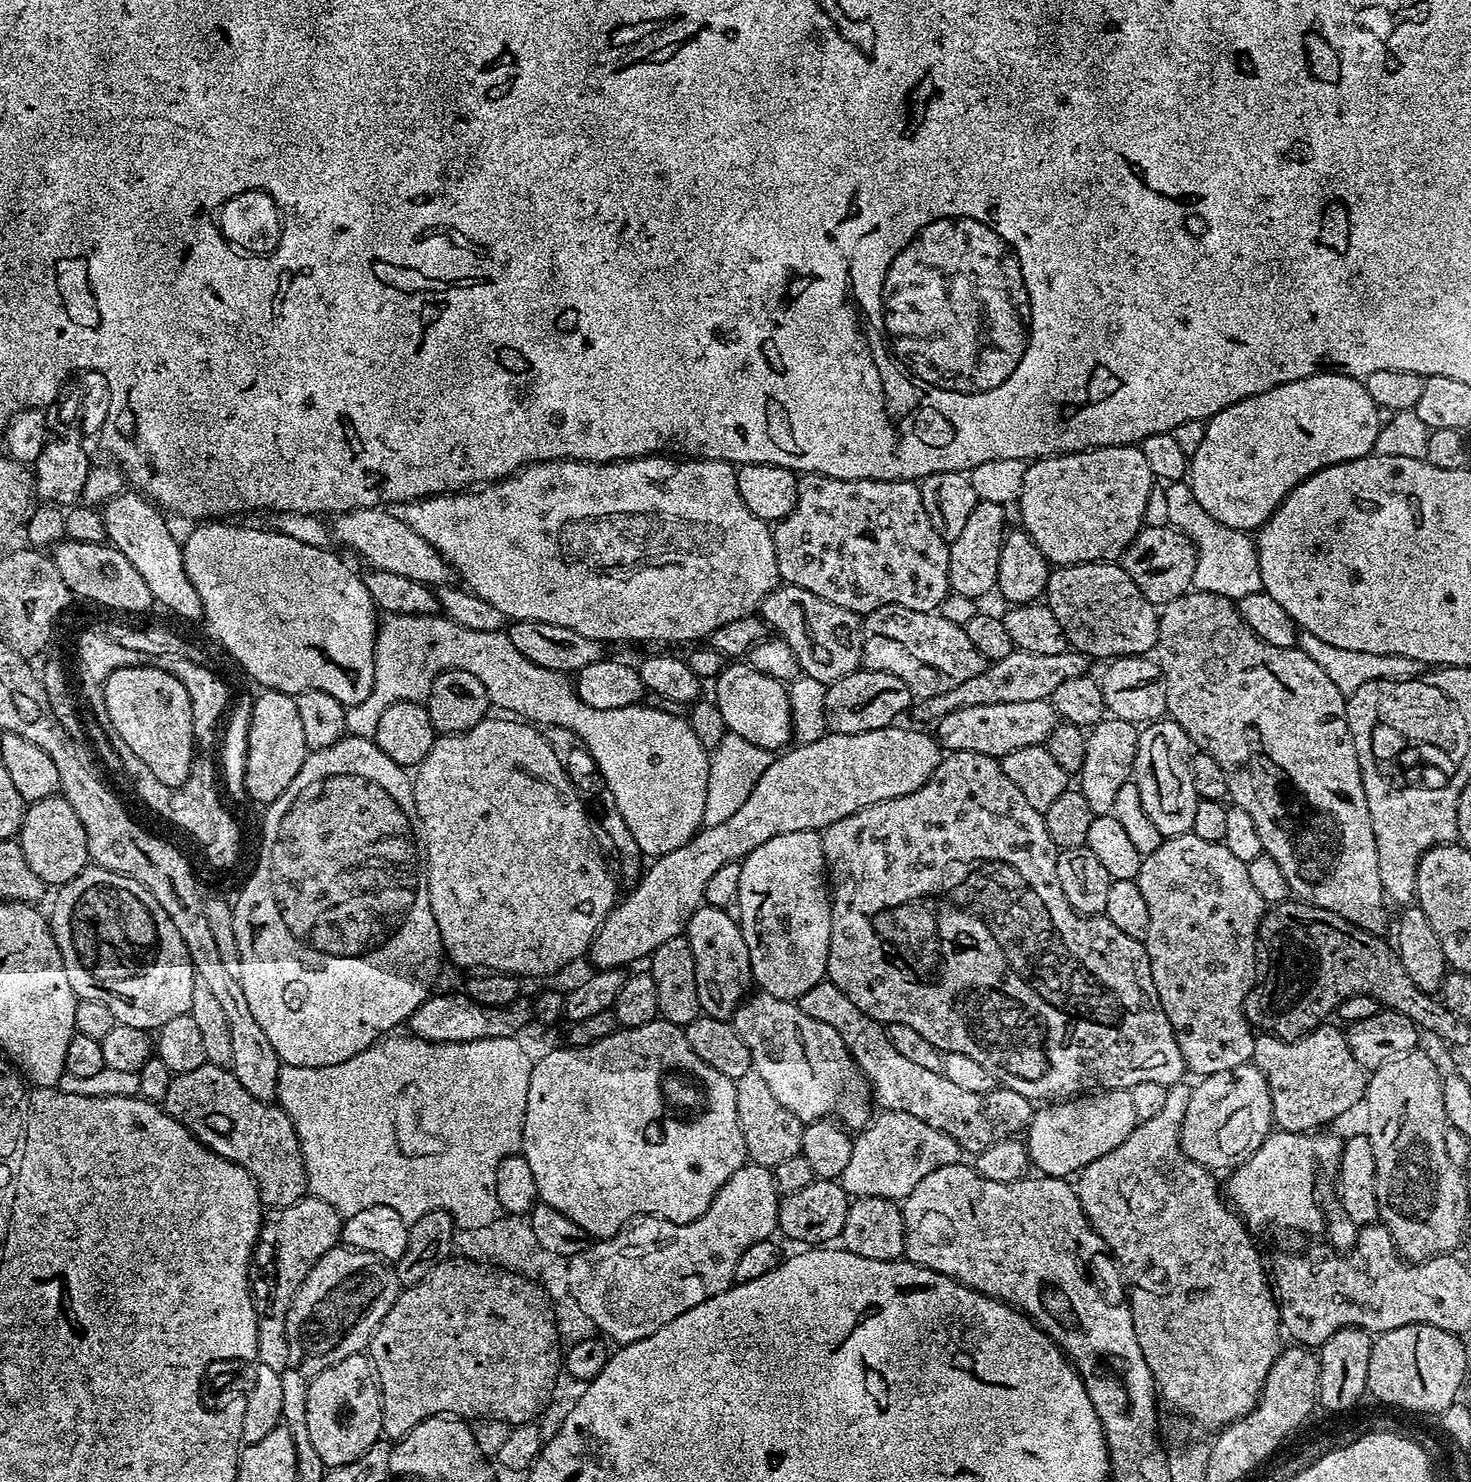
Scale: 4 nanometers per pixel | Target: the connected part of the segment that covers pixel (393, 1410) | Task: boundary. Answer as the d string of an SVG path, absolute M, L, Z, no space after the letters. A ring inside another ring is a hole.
M449 1258L441 1267L435 1268L421 1284L411 1285L401 1299L382 1318L376 1328L370 1345L370 1359L376 1368L376 1376L380 1379L380 1394L384 1397L383 1435L389 1441L399 1442L407 1436L414 1426L434 1416L463 1418L472 1420L505 1420L508 1426L522 1425L535 1421L544 1415L544 1410L552 1400L554 1382L562 1374L562 1348L560 1352L560 1336L556 1333L556 1312L554 1302L548 1297L540 1285L528 1280L516 1272L505 1272L503 1268L493 1268L490 1264L477 1264L475 1260Z

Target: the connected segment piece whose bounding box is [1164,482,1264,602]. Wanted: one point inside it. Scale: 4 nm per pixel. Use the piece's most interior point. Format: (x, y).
(1227, 561)

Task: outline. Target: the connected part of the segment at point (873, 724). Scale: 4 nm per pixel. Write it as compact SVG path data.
M857 670L827 685L827 690L824 717L831 731L843 736L895 725L899 721L896 719L904 711L905 715L914 704L914 697L906 682L889 672Z

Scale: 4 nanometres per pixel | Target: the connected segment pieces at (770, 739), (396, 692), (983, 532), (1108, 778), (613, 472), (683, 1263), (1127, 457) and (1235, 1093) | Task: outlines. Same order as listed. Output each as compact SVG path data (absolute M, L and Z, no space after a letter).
M732 662L715 677L715 684L714 702L731 735L746 738L746 742L770 753L775 753L776 748L784 750L789 747L794 736L794 725L785 681L758 674L758 670L754 670L746 662Z
M438 614L385 615L378 624L374 686L370 690L370 698L366 698L366 702L372 706L372 716L379 718L382 710L386 710L386 706L394 706L394 702L427 701L434 678L442 670L451 668L474 674L474 678L486 686L489 701L495 707L497 704L498 707L505 708L508 711L505 713L533 726L549 724L552 728L565 728L566 731L573 732L592 755L609 794L616 799L615 810L625 819L645 857L670 854L670 850L678 850L678 846L690 842L700 831L706 810L710 752L702 746L702 742L698 742L698 734L694 734L687 719L676 712L664 712L658 706L647 708L647 703L644 702L622 706L622 710L594 710L594 706L586 706L586 702L582 702L576 693L575 683L565 673L546 670L546 666L534 666L530 658L522 658L514 642L510 642L503 631L466 630L466 626L455 624L453 620Z
M985 500L976 503L970 514L970 519L966 522L966 527L962 529L962 534L958 534L958 538L951 541L948 550L948 587L951 591L966 594L966 598L979 601L980 596L986 595L988 591L991 593L995 589L998 578L998 558L1002 554L1002 542L1006 535L1004 512L1006 512L1006 508L1002 504Z
M1105 718L1099 724L1093 724L1087 733L1086 758L1082 762L1082 770L1078 774L1078 790L1090 802L1090 810L1098 816L1107 816L1114 806L1114 797L1122 785L1129 783L1132 767L1136 761L1136 751L1140 741L1137 725Z
M657 454L657 455L655 455L655 456L639 456L639 457L638 457L638 458L637 458L637 459L636 459L636 460L617 460L617 461L616 461L616 463L614 463L614 464L589 464L589 463L588 463L588 461L587 461L587 460L541 460L541 461L540 461L540 463L538 463L538 464L529 464L529 465L528 465L528 467L527 467L527 468L521 468L521 469L520 469L520 471L519 471L519 472L517 472L517 473L516 473L516 475L515 475L515 476L509 476L509 477L508 477L508 479L507 479L507 480L502 480L502 481L499 481L499 482L493 482L493 483L491 483L491 484L485 484L485 485L483 485L483 487L481 487L481 488L480 488L480 489L479 489L479 490L461 490L461 491L459 491L459 492L457 492L457 493L455 493L455 494L445 494L445 495L442 495L442 496L436 496L436 497L429 497L429 498L428 498L428 499L427 499L427 500L421 500L421 501L419 501L419 502L412 502L412 503L409 503L409 504L408 504L408 505L407 505L407 507L405 507L405 508L404 508L404 509L403 509L403 512L402 512L402 519L403 519L403 520L404 520L404 521L405 521L405 522L407 522L407 524L409 524L409 525L410 525L410 526L411 526L411 528L412 528L412 529L413 529L413 530L415 530L415 532L417 532L417 534L418 534L418 535L419 535L419 536L421 536L421 537L422 537L422 538L426 538L426 542L430 542L430 546L434 546L434 547L435 547L435 548L436 548L436 549L437 549L437 550L439 550L439 551L440 551L440 552L441 552L441 554L442 554L442 555L443 555L443 556L444 556L444 559L445 559L445 560L447 560L447 561L449 561L449 562L450 562L450 563L451 563L451 565L452 565L452 567L453 567L453 569L455 569L455 571L456 571L456 572L457 572L457 573L459 573L459 575L460 575L460 572L461 572L461 574L462 574L462 575L464 575L464 580L465 580L465 582L464 582L464 581L463 581L463 583L464 583L464 584L465 584L465 585L467 585L467 587L468 587L468 588L469 588L469 589L471 589L471 591L473 591L473 592L475 592L475 593L476 593L476 595L478 595L478 596L480 596L480 597L481 597L481 598L483 598L483 599L484 599L484 600L485 600L485 601L486 601L486 602L490 602L490 606L498 606L498 610L502 610L502 614L503 614L503 615L504 615L504 616L505 616L505 618L507 618L507 619L508 619L508 620L509 620L509 621L512 621L512 622L515 622L515 621L518 621L518 620L533 620L533 621L534 621L534 622L546 622L546 623L547 623L547 624L549 624L549 625L550 625L550 626L566 626L566 630L574 630L574 634L582 634L582 635L583 635L583 636L585 636L585 637L586 637L586 638L590 638L590 639L591 639L591 640L599 640L599 641L601 641L601 642L607 642L607 640L696 640L696 641L692 641L692 642L700 642L700 641L703 641L703 640L704 640L704 639L705 639L705 638L706 638L706 637L707 637L707 636L709 636L709 635L710 635L710 633L712 633L712 632L713 632L713 631L714 631L714 630L718 630L718 629L719 629L719 628L721 628L721 627L722 627L722 626L726 626L726 625L727 625L727 624L729 624L729 623L730 623L730 622L734 622L734 621L735 621L735 620L737 620L737 619L738 619L738 618L742 618L742 617L743 617L743 616L751 616L751 615L753 615L753 613L755 613L755 612L756 612L756 611L757 611L757 609L759 609L759 608L760 608L760 607L761 607L761 605L763 605L763 602L764 602L764 599L765 599L765 598L766 598L766 597L768 597L768 596L769 596L769 594L770 594L770 593L772 593L772 592L775 592L775 591L776 591L776 589L777 589L777 587L778 587L778 581L779 581L779 580L780 580L780 575L779 575L779 574L778 574L778 562L777 562L777 561L776 561L776 555L775 555L775 554L774 554L774 542L773 542L773 541L772 541L772 528L771 528L771 527L769 527L769 525L768 525L768 524L767 524L767 523L766 523L766 521L765 521L765 520L763 520L763 519L762 519L762 518L754 518L754 514L750 514L750 510L746 510L746 502L742 502L742 498L741 498L741 497L740 497L740 495L739 495L739 494L738 494L738 482L737 482L737 481L736 481L736 468L735 468L735 467L733 467L733 465L730 465L730 464L728 464L728 463L726 463L726 461L724 461L724 460L697 460L697 459L695 459L695 458L673 458L673 457L672 457L672 456L671 456L671 455L668 455L668 454Z
M745 1162L721 1186L706 1214L694 1222L675 1224L661 1216L638 1216L618 1235L597 1239L589 1243L588 1249L582 1254L571 1257L568 1260L571 1299L576 1299L581 1314L601 1332L597 1332L601 1337L609 1341L617 1340L615 1343L620 1346L638 1342L654 1334L654 1330L662 1330L666 1322L674 1322L678 1314L686 1314L686 1310L698 1306L698 1302L706 1302L706 1298L714 1298L714 1294L722 1294L731 1288L734 1269L746 1246L767 1240L777 1231L779 1205L780 1196L776 1190L773 1169Z
M1123 444L1122 446L1110 446L1109 448L1090 448L1086 452L1071 452L1065 456L1046 456L1042 460L1033 460L1026 470L1026 482L1018 501L1020 508L1020 520L1023 531L1042 550L1042 554L1047 558L1049 565L1063 566L1065 564L1098 564L1101 562L1116 562L1124 555L1124 551L1132 545L1132 539L1140 532L1144 524L1146 514L1146 498L1150 498L1154 487L1154 477L1150 466L1146 462L1146 454L1138 446Z
M1249 1062L1234 1070L1218 1070L1193 1087L1180 1127L1180 1150L1209 1170L1239 1168L1273 1131L1272 1099L1262 1070Z

